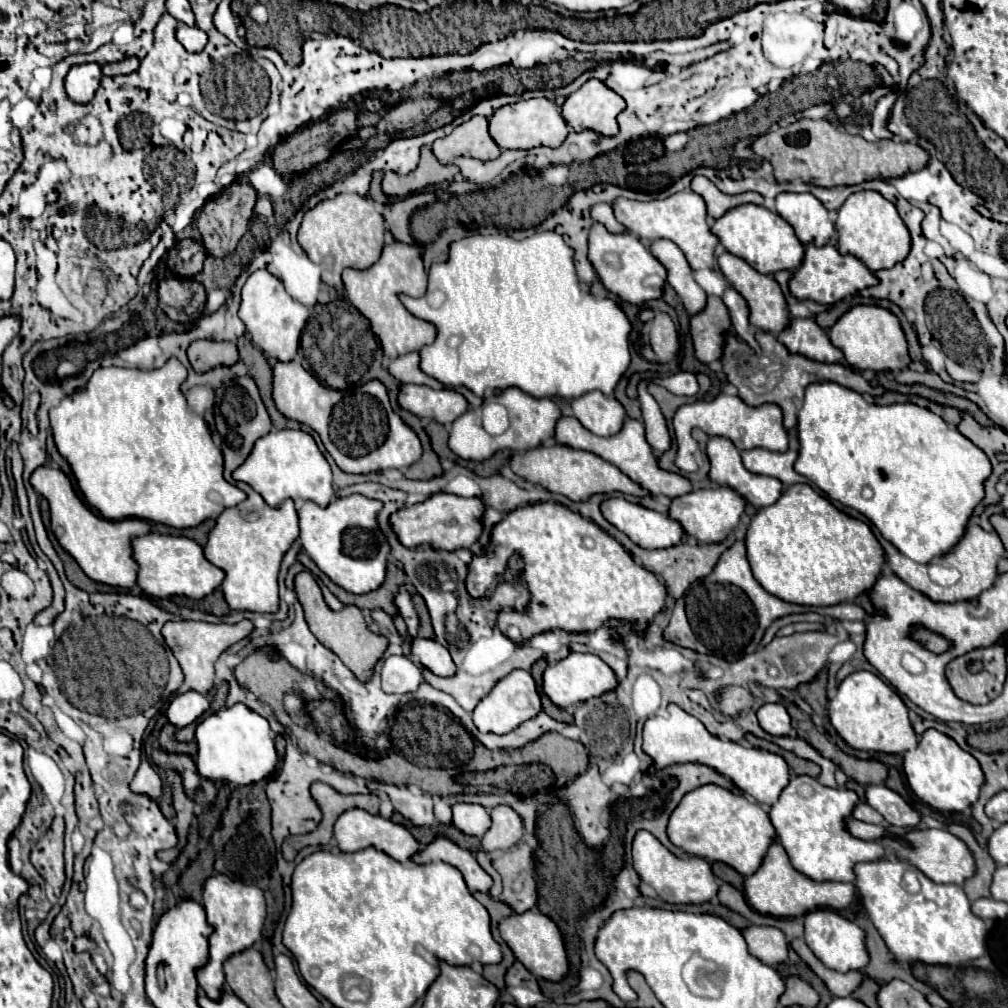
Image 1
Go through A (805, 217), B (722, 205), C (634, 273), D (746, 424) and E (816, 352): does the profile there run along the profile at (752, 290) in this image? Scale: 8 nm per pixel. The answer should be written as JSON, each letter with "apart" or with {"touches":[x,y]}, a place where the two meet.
{"A":"apart","B":"apart","C":"apart","D":"apart","E":{"touches":[784,328]}}

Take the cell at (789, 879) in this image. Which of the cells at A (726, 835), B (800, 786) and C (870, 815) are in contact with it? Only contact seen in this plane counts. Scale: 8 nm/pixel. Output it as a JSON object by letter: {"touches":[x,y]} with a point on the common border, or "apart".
{"A":{"touches":[762,860]},"B":{"touches":[804,873]},"C":"apart"}

